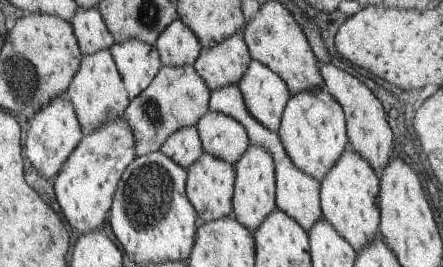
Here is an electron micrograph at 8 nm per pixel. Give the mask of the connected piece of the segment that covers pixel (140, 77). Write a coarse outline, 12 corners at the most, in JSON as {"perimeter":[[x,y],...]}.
{"perimeter":[[143,41],[115,42],[110,51],[130,98],[162,67]]}

